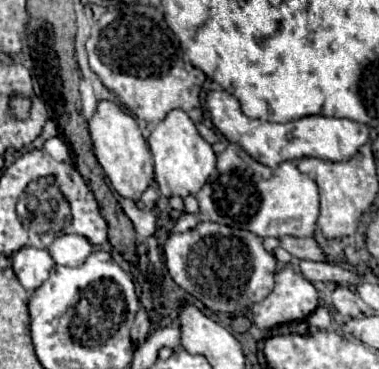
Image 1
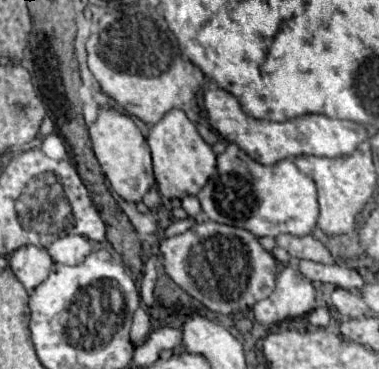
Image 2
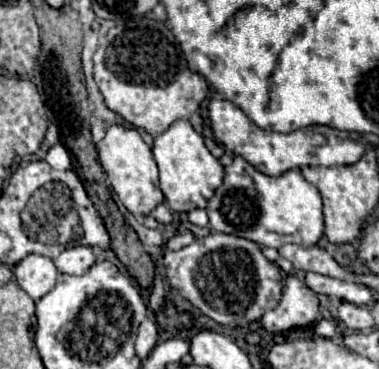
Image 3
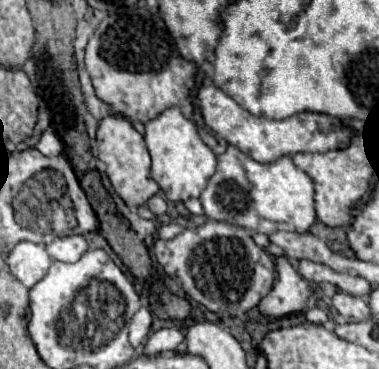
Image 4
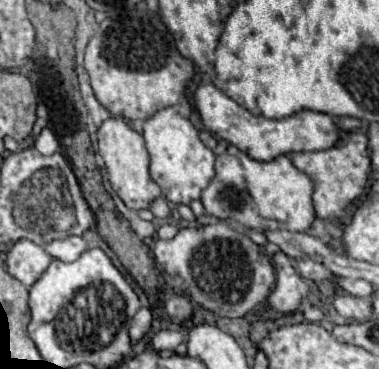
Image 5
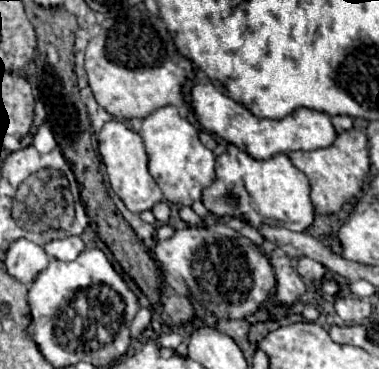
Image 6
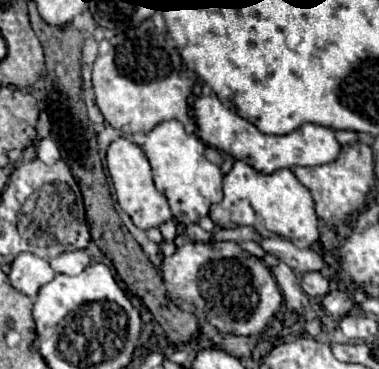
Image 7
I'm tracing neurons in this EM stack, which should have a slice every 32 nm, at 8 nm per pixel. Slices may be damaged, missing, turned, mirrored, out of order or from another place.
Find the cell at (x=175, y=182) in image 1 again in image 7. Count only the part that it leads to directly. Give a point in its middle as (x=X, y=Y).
(x=191, y=184)

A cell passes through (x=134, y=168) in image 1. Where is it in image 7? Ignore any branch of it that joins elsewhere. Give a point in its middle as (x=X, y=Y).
(x=128, y=165)

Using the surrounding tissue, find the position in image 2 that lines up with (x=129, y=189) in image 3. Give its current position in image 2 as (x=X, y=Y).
(x=122, y=177)

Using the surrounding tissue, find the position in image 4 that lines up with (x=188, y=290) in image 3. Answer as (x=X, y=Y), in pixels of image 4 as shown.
(x=182, y=278)

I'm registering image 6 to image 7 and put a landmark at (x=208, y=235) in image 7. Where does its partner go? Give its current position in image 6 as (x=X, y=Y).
(x=202, y=219)

